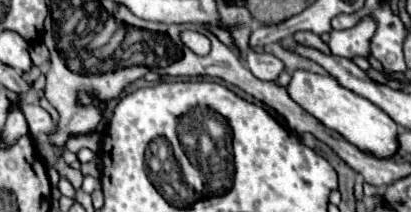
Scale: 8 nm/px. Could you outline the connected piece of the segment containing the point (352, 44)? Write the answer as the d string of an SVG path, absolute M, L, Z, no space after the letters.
M363 16L353 28L349 30L331 30L329 48L333 54L343 58L355 58L371 56L371 38L377 30L377 20L373 16Z

